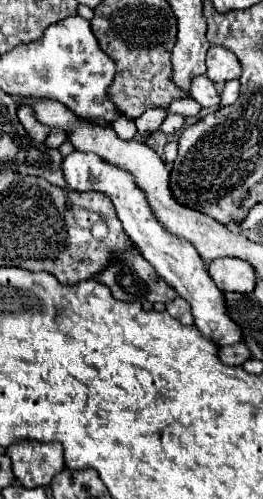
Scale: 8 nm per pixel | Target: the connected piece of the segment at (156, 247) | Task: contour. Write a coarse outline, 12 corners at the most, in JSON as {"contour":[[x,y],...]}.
{"contour":[[93,153],[61,163],[73,191],[111,197],[141,255],[191,303],[215,345],[241,341],[189,241],[157,223],[127,171]]}

